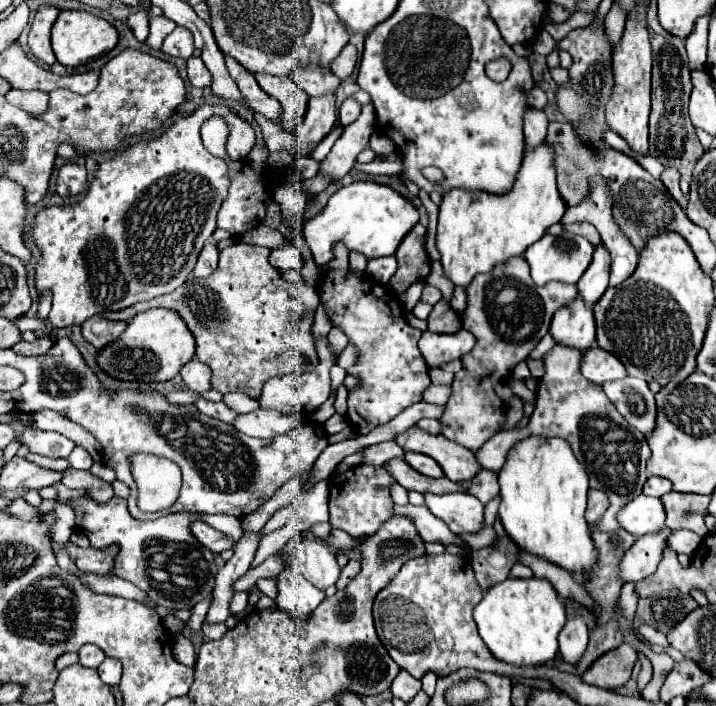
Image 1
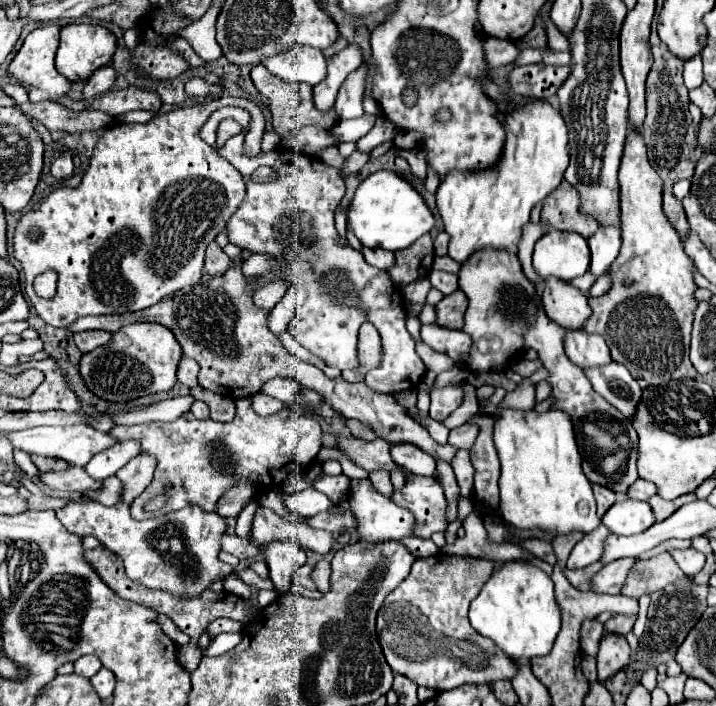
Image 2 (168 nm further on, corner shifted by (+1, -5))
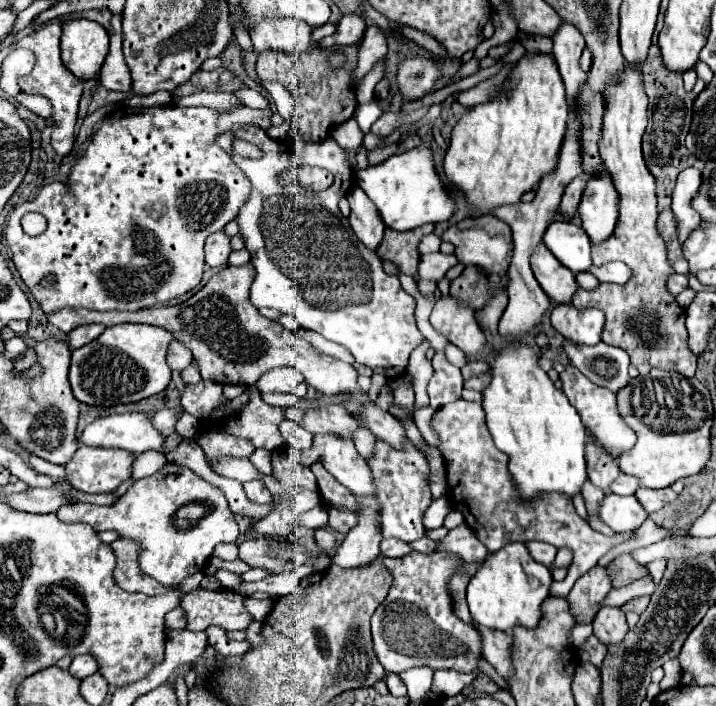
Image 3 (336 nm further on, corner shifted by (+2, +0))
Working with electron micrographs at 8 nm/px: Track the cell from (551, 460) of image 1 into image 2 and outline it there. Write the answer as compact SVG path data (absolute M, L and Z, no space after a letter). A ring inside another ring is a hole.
M505 408L495 420L493 442L501 460L499 512L505 522L509 522L519 530L543 530L543 532L555 532L557 536L571 534L575 530L591 532L601 524L595 514L595 498L591 492L591 482L581 470L581 454L573 434L573 422L563 410L525 412L525 410Z

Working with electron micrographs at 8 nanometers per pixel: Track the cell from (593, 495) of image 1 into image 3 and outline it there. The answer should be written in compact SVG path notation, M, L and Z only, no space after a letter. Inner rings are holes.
M592 439L586 443L586 467L588 467L588 479L592 485L600 487L604 495L610 495L610 485L620 475L620 467L612 455L608 455L600 445Z

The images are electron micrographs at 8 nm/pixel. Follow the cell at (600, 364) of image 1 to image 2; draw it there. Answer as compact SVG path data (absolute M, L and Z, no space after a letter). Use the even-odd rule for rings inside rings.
M583 328L567 330L565 338L565 354L579 368L593 368L609 362L609 348L599 334L589 334Z

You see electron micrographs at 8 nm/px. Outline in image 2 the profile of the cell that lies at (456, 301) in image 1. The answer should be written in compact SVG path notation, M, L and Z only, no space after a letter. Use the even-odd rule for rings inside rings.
M431 272L431 282L437 290L441 290L445 296L457 290L457 274L447 274L447 272Z

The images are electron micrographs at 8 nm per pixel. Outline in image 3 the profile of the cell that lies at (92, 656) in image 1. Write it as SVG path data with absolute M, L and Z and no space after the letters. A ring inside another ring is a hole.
M78 655L78 657L74 657L74 661L72 661L72 665L70 665L68 671L74 677L84 679L84 677L88 677L88 675L92 675L92 673L98 671L98 663L96 663L96 659L92 655Z

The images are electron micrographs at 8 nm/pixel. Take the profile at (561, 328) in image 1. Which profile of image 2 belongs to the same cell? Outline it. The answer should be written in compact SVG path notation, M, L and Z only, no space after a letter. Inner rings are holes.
M549 276L545 280L545 288L541 294L543 308L547 316L567 328L583 328L585 320L589 318L589 304L587 296L573 288L567 280L559 280Z

